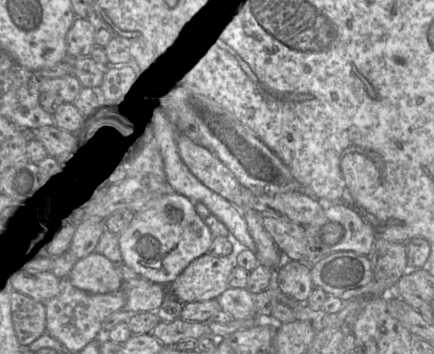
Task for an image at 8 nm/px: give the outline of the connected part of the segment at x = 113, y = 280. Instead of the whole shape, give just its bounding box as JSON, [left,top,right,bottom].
[68,253,123,294]

